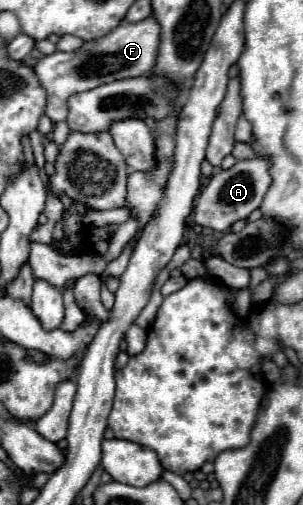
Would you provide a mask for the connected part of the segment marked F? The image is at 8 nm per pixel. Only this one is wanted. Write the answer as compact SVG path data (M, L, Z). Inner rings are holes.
M151 17L139 21L139 23L127 23L123 21L117 29L107 33L101 39L85 41L81 49L73 53L57 51L53 55L41 57L33 71L37 79L41 81L43 89L47 91L47 105L45 113L53 123L67 119L67 99L79 91L87 91L93 87L99 87L103 83L111 83L117 79L127 77L141 77L149 73L155 65L159 47L159 23Z

